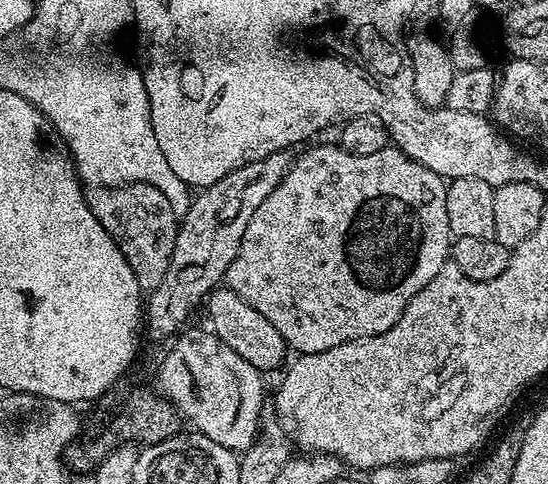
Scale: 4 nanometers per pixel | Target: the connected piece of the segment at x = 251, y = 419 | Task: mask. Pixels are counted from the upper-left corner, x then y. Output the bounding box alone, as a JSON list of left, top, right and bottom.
[156,329,265,452]

